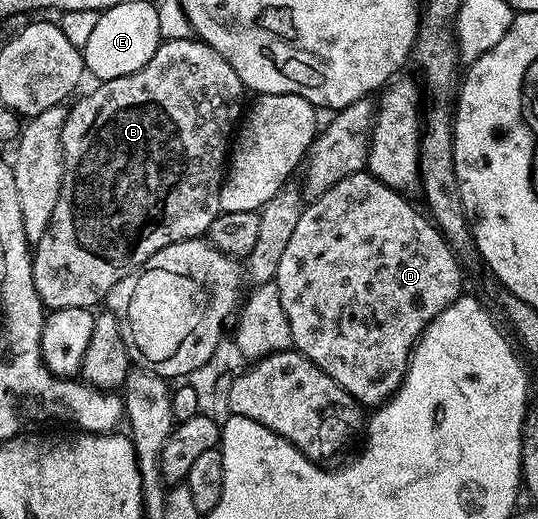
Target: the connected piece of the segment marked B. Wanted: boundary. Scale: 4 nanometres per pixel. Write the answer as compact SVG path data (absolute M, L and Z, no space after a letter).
M195 37L163 39L157 53L153 53L149 65L137 69L137 73L132 75L105 79L95 86L99 87L93 88L84 99L76 98L74 100L75 108L72 106L67 112L67 120L61 129L61 145L63 146L61 193L57 197L57 205L53 205L53 217L45 233L33 247L31 261L33 285L41 297L44 308L51 311L77 309L78 307L98 308L106 300L113 285L117 285L117 281L127 279L136 269L142 268L147 259L153 257L153 253L174 243L180 243L186 239L197 239L208 234L211 223L220 214L219 189L223 185L225 164L229 159L229 144L232 142L230 141L231 123L238 124L241 112L244 110L245 88L241 77L237 77L233 65L229 65L229 61L225 61L225 57L217 53L217 49L213 49Z

